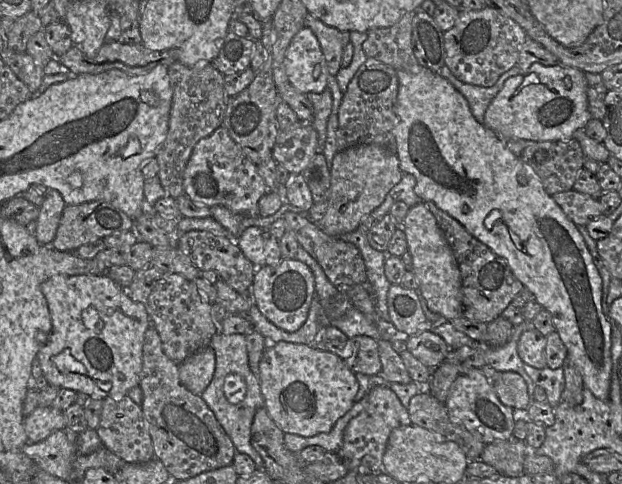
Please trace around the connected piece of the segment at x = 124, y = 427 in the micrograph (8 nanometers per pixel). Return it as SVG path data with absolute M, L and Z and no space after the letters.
M127 395L120 400L103 399L100 423L96 429L102 444L126 463L146 463L154 459L154 448L149 425L139 404Z

